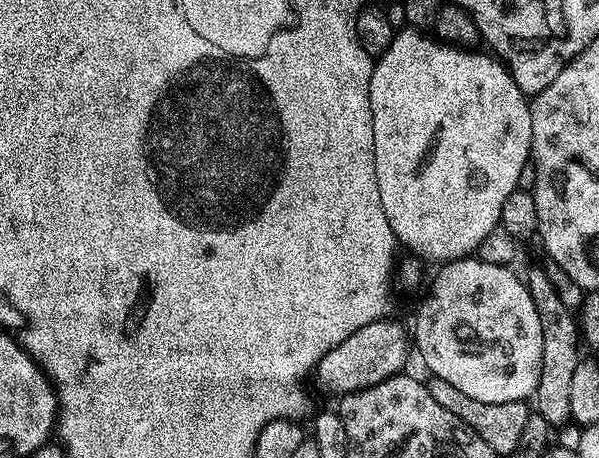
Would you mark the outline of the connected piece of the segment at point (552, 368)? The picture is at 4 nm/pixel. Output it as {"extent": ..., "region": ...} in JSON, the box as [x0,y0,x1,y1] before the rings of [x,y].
{"extent":[535,294,579,428],"region":[[[546,294],[536,295],[537,310],[541,314],[543,328],[543,360],[535,391],[535,399],[537,398],[535,413],[543,416],[543,420],[547,420],[550,427],[557,428],[565,421],[568,423],[571,418],[571,375],[575,372],[579,361],[579,353],[577,354],[579,322],[574,315],[573,318],[569,315],[572,313],[565,307],[563,300]]]}

